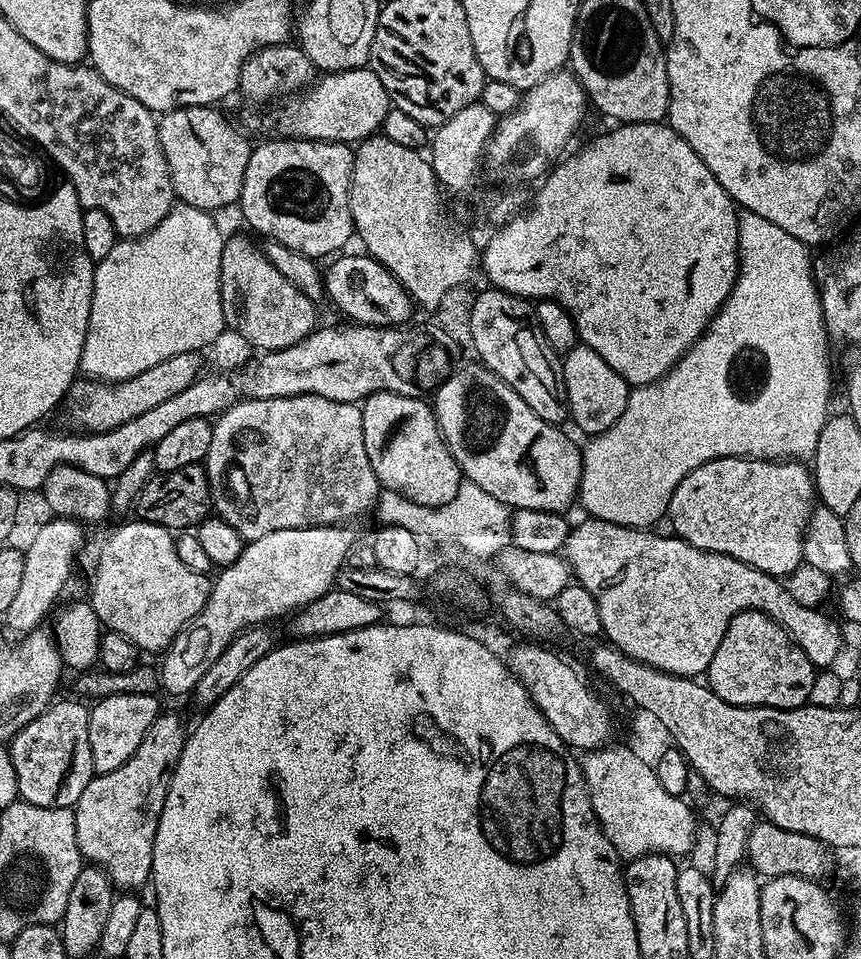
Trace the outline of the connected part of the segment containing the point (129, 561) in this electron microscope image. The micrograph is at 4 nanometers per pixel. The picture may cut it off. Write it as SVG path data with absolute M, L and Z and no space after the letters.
M133 518L129 524L114 529L108 541L101 546L90 603L94 614L98 614L101 625L107 631L130 638L130 642L134 642L145 653L160 654L172 645L176 635L185 631L188 623L204 609L211 589L212 580L205 573L192 572L190 566L182 566L182 558L178 558L176 542L169 529Z

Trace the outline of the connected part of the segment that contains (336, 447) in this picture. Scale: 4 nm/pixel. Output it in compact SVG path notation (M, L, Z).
M287 396L286 398L266 398L265 400L242 400L233 404L226 412L220 413L212 424L212 437L208 457L202 465L208 473L208 485L212 491L212 508L219 519L232 526L245 542L262 538L262 534L274 534L274 530L298 530L299 528L321 528L331 524L343 525L351 516L370 513L377 507L381 487L374 470L370 466L370 458L366 458L366 438L362 438L362 414L360 404L334 402L321 396Z

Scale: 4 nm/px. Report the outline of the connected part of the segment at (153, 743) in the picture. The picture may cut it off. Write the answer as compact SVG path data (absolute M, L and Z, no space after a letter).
M168 710L161 711L156 721L146 730L146 738L134 750L134 754L118 770L110 770L93 775L92 781L82 790L82 798L74 805L76 813L76 837L80 847L80 855L89 865L102 869L113 885L120 890L140 890L152 878L152 859L154 858L154 838L158 830L158 822L162 814L162 806L166 802L166 794L170 786L172 772L176 769L178 758L182 754L182 746L186 739L186 727Z

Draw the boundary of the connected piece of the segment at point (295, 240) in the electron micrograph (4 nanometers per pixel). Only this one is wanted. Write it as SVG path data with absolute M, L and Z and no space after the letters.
M268 138L265 144L257 143L250 154L250 162L246 162L238 208L244 211L249 226L268 236L264 238L269 241L311 258L331 257L354 236L348 197L352 185L352 153L349 145L337 144L334 140Z

